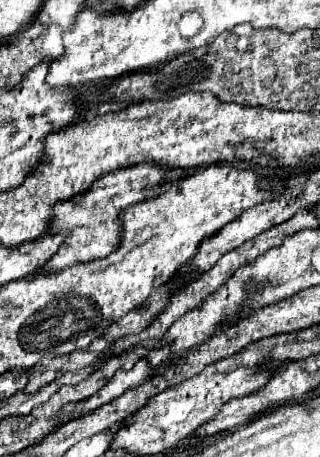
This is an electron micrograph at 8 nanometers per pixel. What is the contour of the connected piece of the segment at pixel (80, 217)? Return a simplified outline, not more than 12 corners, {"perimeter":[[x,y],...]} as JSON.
{"perimeter":[[134,165],[56,201],[66,239],[32,277],[106,257],[118,209],[154,197],[170,169]]}

